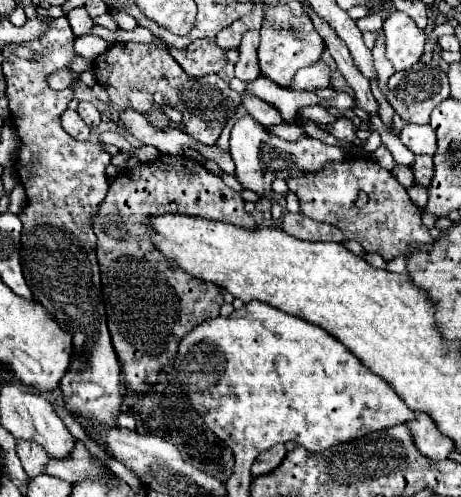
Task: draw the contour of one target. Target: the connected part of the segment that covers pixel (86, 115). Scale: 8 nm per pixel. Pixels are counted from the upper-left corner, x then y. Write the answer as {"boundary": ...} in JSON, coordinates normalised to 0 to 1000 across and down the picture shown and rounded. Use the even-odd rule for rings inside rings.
{"boundary":[[[178,203],[178,215],[169,215],[169,227],[174,235],[195,252],[195,256],[213,256],[217,252],[217,223],[191,207],[191,203]]]}

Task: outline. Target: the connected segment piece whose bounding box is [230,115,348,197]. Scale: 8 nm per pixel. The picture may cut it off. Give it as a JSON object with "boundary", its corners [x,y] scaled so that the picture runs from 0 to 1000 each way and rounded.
{"boundary":[[[529,231],[508,247],[503,268],[499,268],[499,312],[512,328],[512,360],[525,368],[529,380],[564,388],[564,396],[581,396],[581,388],[590,384],[586,372],[599,356],[612,356],[612,360],[655,356],[664,348],[694,344],[707,328],[755,320],[751,304],[742,304],[738,296],[716,296],[677,276],[651,280],[646,288],[616,284],[616,280],[590,272],[547,231]]]}

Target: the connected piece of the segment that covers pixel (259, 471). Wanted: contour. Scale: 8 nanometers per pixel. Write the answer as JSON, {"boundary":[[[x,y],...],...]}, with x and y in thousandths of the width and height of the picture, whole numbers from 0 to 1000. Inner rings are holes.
{"boundary":[[[594,895],[586,903],[577,903],[573,911],[560,915],[560,924],[547,936],[547,960],[564,960],[564,956],[581,956],[590,952],[620,920],[620,903],[616,895]]]}

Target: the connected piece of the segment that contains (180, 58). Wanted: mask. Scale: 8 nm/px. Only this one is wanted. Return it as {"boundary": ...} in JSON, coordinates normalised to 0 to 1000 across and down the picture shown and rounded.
{"boundary":[[[430,78],[403,99],[364,95],[369,111],[408,151],[456,151],[486,135],[490,103],[477,99],[460,78]]]}

